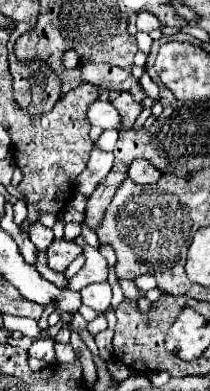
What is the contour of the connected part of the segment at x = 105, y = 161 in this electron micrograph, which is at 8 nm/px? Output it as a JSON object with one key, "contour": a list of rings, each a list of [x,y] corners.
{"contour":[[[98,147],[92,149],[90,153],[90,161],[86,165],[86,169],[78,175],[76,179],[76,189],[82,193],[82,195],[90,195],[94,193],[96,185],[108,175],[108,171],[112,169],[112,161],[114,161],[114,153],[110,151],[102,151]]]}

